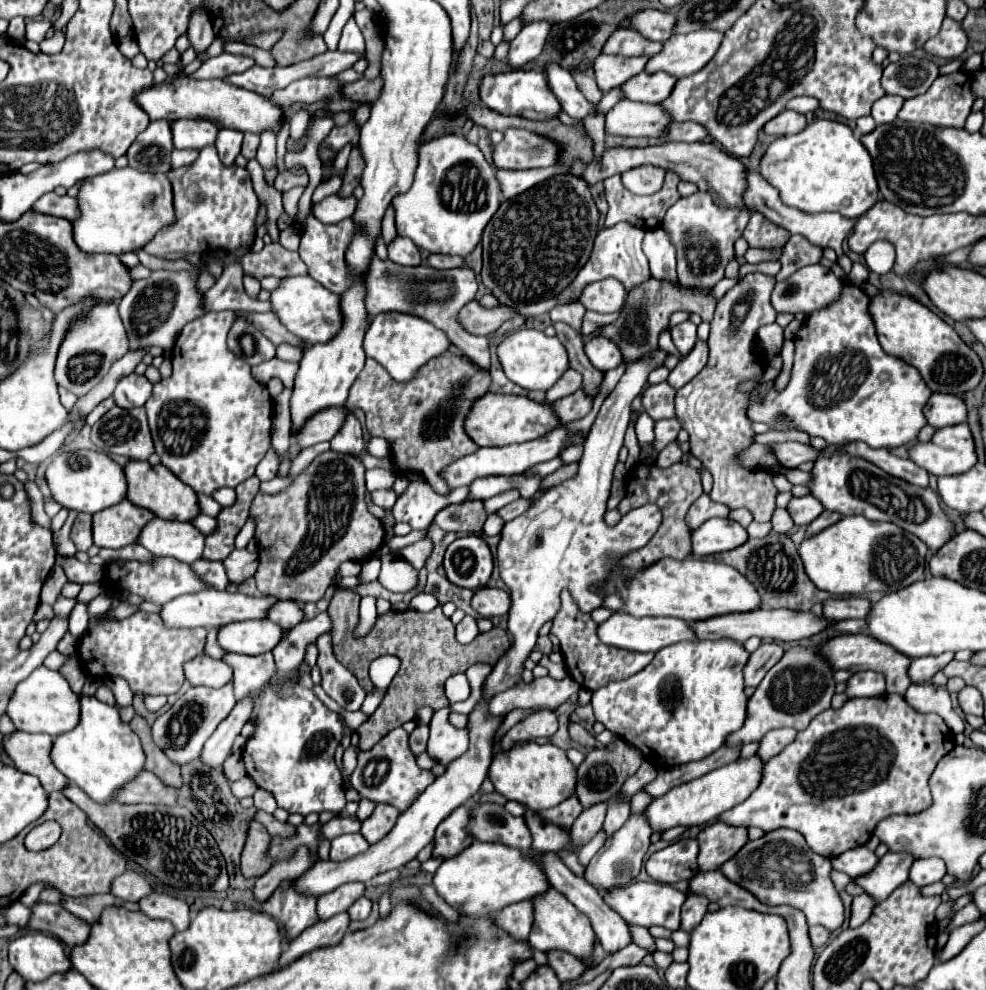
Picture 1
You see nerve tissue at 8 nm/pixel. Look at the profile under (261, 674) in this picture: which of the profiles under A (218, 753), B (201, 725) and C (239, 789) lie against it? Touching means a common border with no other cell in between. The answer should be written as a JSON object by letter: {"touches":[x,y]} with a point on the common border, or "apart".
{"A":{"touches":[252,704]},"B":{"touches":[233,692]},"C":{"touches":[253,780]}}

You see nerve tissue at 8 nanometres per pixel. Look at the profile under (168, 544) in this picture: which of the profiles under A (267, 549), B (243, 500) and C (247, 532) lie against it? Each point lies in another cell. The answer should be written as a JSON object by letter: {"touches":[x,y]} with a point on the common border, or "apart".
{"A":"apart","B":{"touches":[204,545]},"C":"apart"}

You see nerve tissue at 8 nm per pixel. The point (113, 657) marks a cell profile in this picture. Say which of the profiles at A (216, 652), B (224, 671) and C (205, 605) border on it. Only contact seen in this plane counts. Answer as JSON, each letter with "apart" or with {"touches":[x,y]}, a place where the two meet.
{"A":{"touches":[205,641]},"B":{"touches":[186,662]},"C":{"touches":[180,627]}}

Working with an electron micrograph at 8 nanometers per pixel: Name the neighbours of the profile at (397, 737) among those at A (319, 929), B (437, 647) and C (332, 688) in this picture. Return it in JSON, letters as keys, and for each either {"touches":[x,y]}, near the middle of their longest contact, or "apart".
{"A":"apart","B":{"touches":[381,738]},"C":"apart"}

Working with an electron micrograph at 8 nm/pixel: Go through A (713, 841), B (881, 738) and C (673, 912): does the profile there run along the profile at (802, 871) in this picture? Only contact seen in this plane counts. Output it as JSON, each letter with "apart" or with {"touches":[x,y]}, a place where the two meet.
{"A":{"touches":[734,856]},"B":{"touches":[803,838]},"C":"apart"}

